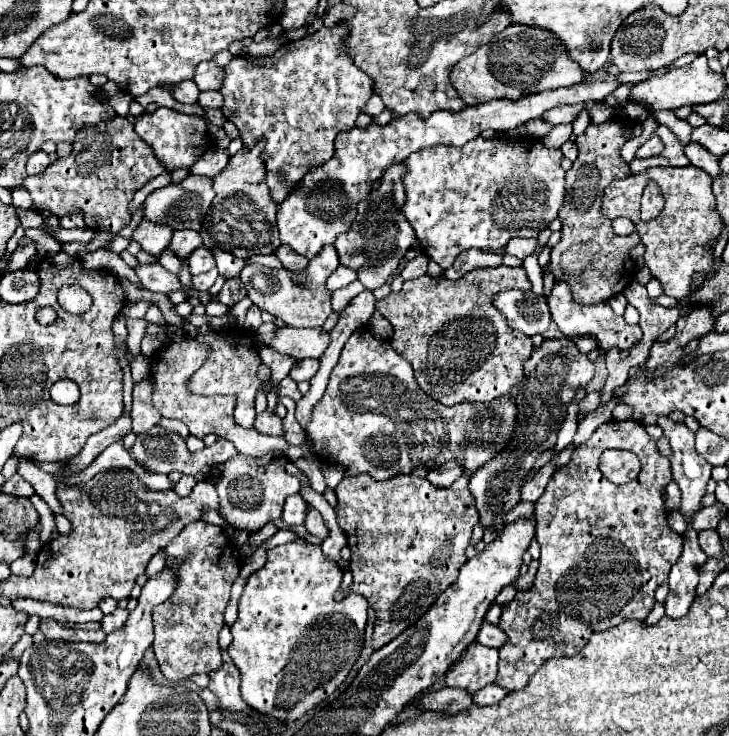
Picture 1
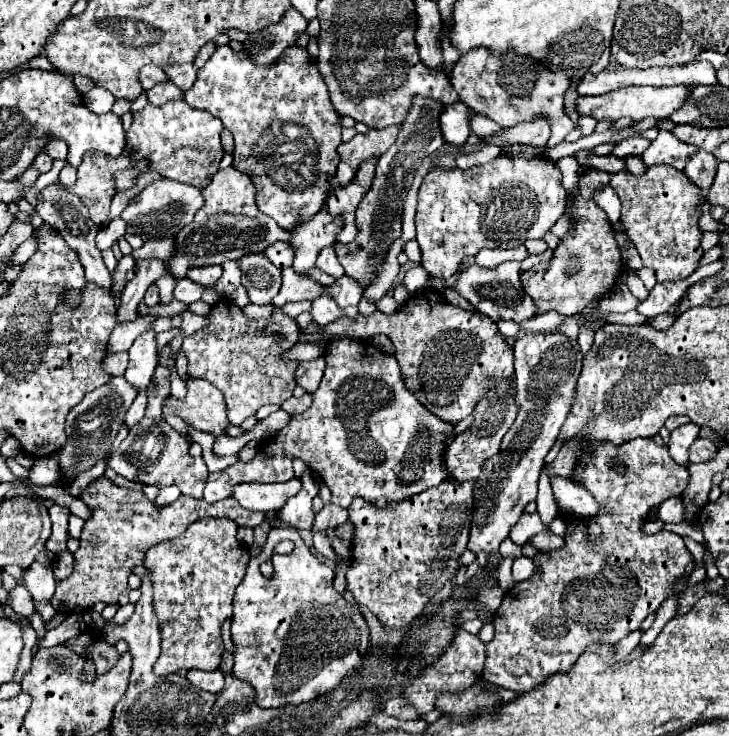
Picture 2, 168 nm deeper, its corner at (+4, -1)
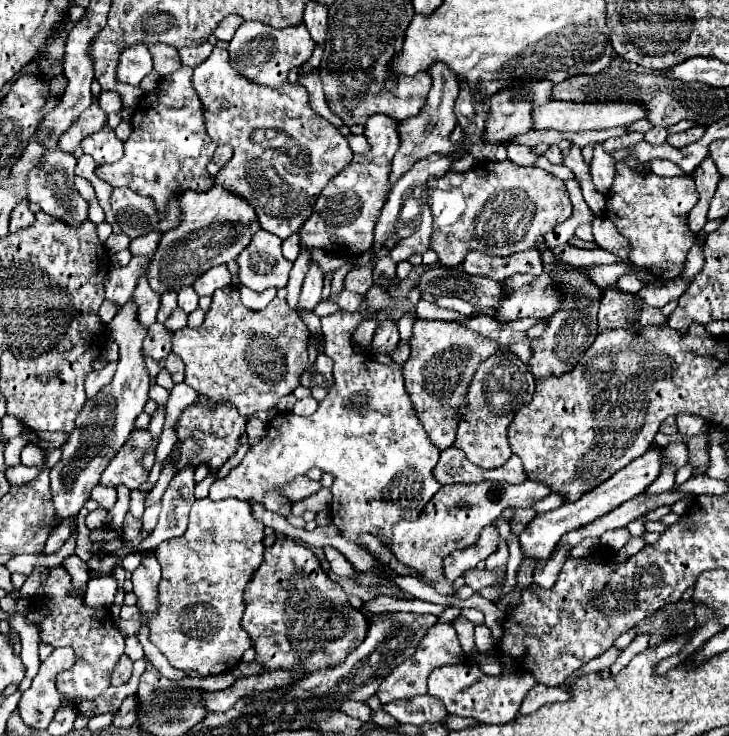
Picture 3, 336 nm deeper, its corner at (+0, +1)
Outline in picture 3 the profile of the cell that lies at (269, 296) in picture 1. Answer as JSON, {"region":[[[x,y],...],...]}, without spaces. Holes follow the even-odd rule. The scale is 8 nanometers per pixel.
{"region":[[[256,231],[244,253],[238,257],[242,285],[264,291],[268,287],[286,287],[292,263],[280,251],[280,237],[268,231]]]}

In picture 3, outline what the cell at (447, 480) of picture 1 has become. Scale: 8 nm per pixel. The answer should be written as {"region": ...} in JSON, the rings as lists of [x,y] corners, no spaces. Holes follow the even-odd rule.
{"region":[[[502,349],[494,353],[492,357],[484,359],[466,393],[466,405],[460,409],[460,421],[458,421],[458,433],[454,447],[462,449],[474,465],[482,469],[496,469],[502,467],[512,451],[508,445],[508,425],[514,417],[514,413],[526,405],[532,399],[536,379],[528,371],[526,363],[520,361],[518,355],[514,355],[510,349]]]}

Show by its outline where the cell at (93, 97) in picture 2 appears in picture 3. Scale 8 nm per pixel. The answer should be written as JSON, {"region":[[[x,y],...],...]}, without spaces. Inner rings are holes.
{"region":[[[102,91],[100,99],[96,99],[96,103],[98,103],[106,113],[114,113],[114,111],[120,111],[120,109],[122,109],[122,97],[120,97],[118,93]]]}

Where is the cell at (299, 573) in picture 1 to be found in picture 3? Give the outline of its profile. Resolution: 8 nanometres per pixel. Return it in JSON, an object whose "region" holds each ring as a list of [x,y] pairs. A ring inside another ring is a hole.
{"region":[[[280,535],[272,547],[266,547],[264,563],[248,583],[244,599],[246,611],[242,617],[242,627],[252,639],[252,645],[256,649],[256,661],[266,665],[266,671],[290,667],[292,671],[308,675],[324,667],[336,667],[348,657],[348,653],[352,653],[352,649],[356,649],[356,645],[360,645],[360,641],[364,641],[368,631],[368,623],[362,613],[350,607],[342,587],[326,577],[326,573],[320,569],[316,555],[308,547],[284,535]]]}

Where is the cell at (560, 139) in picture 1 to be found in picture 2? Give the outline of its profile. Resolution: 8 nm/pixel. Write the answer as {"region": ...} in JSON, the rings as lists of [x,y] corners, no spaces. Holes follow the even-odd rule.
{"region":[[[478,47],[476,51],[468,51],[468,55],[462,55],[458,59],[458,63],[452,69],[450,83],[460,95],[462,103],[466,103],[480,115],[494,119],[502,127],[514,127],[520,121],[532,121],[534,117],[544,115],[552,125],[552,135],[548,139],[548,147],[544,149],[562,143],[564,137],[576,127],[576,123],[572,123],[564,113],[564,93],[572,83],[570,77],[564,73],[552,73],[548,67],[544,67],[544,63],[536,63],[536,59],[528,59],[528,55],[516,55],[516,51],[508,51],[508,55],[500,55],[500,59],[496,59],[492,51],[484,51],[484,47]]]}

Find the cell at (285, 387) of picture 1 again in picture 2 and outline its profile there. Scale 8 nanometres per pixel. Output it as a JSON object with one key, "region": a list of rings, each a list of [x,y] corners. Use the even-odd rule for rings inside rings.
{"region":[[[220,299],[208,315],[208,327],[184,337],[182,351],[188,357],[188,375],[216,385],[226,397],[230,423],[240,425],[244,419],[254,415],[262,405],[268,405],[268,403],[282,405],[286,399],[292,397],[292,391],[296,387],[294,369],[298,363],[282,361],[280,355],[296,343],[298,333],[300,333],[300,329],[296,327],[296,321],[286,317],[280,311],[280,307],[276,307],[274,315],[268,319],[248,319],[246,315],[242,315],[242,311],[230,299]]]}

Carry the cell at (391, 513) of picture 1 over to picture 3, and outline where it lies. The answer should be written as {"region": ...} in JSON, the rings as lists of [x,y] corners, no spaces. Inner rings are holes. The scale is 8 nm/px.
{"region":[[[482,481],[476,485],[444,485],[424,507],[418,521],[400,521],[394,527],[392,551],[396,559],[416,571],[420,571],[430,581],[440,581],[442,561],[456,549],[464,549],[476,543],[480,529],[500,517],[504,509],[510,507],[532,507],[534,501],[550,495],[550,489],[538,481],[524,481],[520,485],[510,485],[504,481]]]}

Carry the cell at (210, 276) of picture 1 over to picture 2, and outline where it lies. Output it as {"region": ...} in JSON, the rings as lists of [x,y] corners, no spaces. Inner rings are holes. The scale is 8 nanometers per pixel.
{"region":[[[180,279],[174,289],[174,299],[190,305],[194,301],[200,301],[202,293],[204,293],[204,287],[200,287],[198,283],[192,283],[190,279]]]}

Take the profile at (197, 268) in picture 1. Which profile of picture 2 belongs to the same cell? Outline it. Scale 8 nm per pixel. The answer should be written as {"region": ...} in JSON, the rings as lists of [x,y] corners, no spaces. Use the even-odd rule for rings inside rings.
{"region":[[[210,265],[210,267],[192,267],[188,269],[188,279],[192,279],[194,283],[200,283],[204,287],[212,285],[218,281],[218,277],[222,275],[222,267],[220,265]]]}

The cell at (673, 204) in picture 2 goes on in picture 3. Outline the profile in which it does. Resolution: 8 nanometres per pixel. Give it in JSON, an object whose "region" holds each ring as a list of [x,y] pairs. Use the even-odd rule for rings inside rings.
{"region":[[[616,163],[616,177],[606,197],[604,217],[616,223],[616,229],[630,243],[630,261],[644,267],[656,279],[676,279],[682,269],[694,237],[686,225],[686,215],[698,201],[698,191],[690,175],[660,177],[638,173],[626,163]]]}

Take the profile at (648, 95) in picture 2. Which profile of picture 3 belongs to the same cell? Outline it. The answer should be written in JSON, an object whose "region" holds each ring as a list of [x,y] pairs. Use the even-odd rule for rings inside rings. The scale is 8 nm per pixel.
{"region":[[[548,101],[548,105],[540,105],[536,113],[532,113],[532,129],[546,131],[554,129],[560,133],[566,131],[586,131],[586,129],[610,129],[624,127],[638,119],[646,117],[646,109],[634,101],[608,101],[608,103],[572,103],[572,101]]]}

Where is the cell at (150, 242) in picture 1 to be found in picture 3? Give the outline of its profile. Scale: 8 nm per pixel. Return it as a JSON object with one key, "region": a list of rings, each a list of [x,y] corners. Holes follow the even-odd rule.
{"region":[[[128,301],[112,319],[108,325],[110,337],[120,345],[120,359],[118,369],[112,379],[94,399],[86,401],[82,407],[76,429],[70,433],[70,439],[62,445],[62,459],[50,469],[52,479],[52,503],[56,509],[56,521],[64,521],[72,515],[76,515],[84,503],[90,499],[90,491],[98,485],[100,473],[108,467],[108,461],[122,449],[128,435],[134,429],[136,417],[144,411],[144,405],[148,401],[148,389],[150,389],[150,375],[144,363],[144,357],[140,353],[142,341],[146,337],[146,329],[140,327],[136,321],[136,305]],[[98,409],[106,409],[110,413],[110,419],[100,419]]]}

